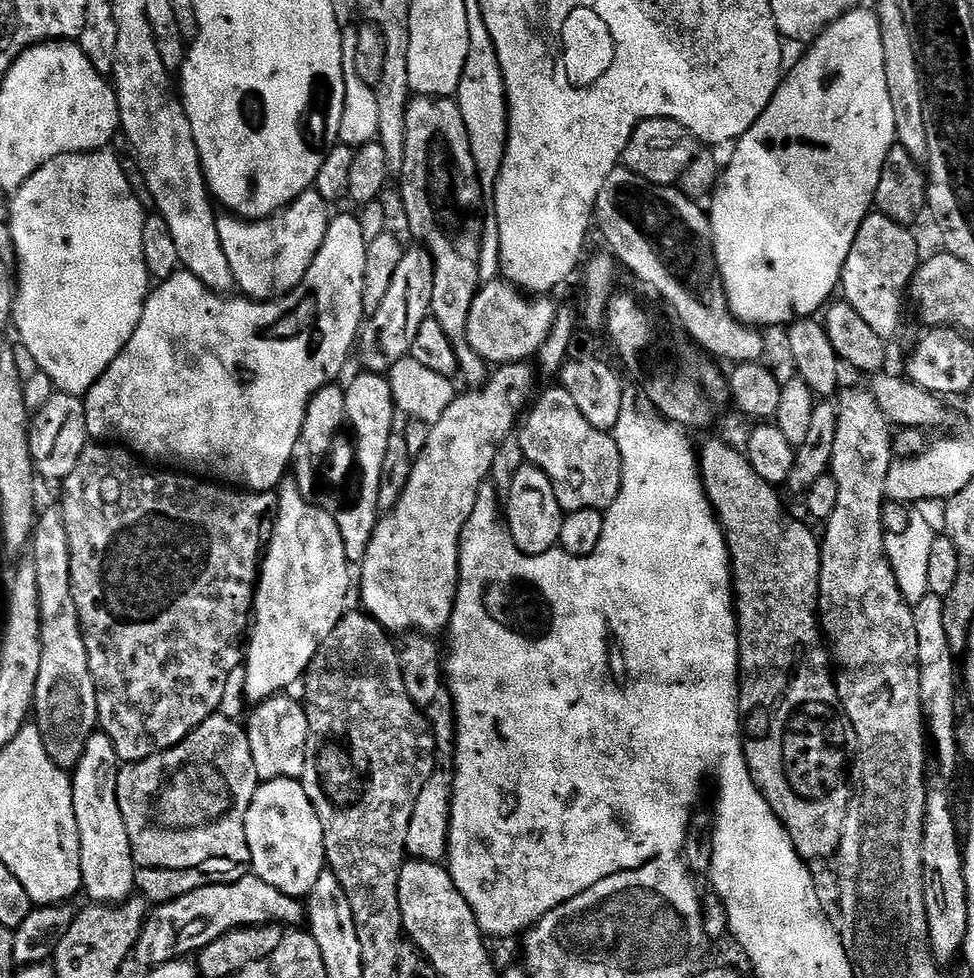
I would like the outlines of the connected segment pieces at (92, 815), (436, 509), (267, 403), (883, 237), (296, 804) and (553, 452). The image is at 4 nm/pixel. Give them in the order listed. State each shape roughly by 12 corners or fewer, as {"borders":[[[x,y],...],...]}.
{"borders":[[[93,734],[71,773],[83,891],[123,904],[137,864],[118,806],[122,762]],[[501,364],[432,424],[358,564],[389,633],[452,623],[460,535],[537,369]],[[333,215],[279,300],[183,270],[83,397],[89,437],[279,489],[366,316]],[[869,211],[840,275],[885,342],[922,263],[911,227]],[[300,780],[261,783],[246,814],[252,872],[311,896],[324,827]],[[566,389],[531,409],[525,461],[565,514],[620,497],[615,435],[590,426]]]}

